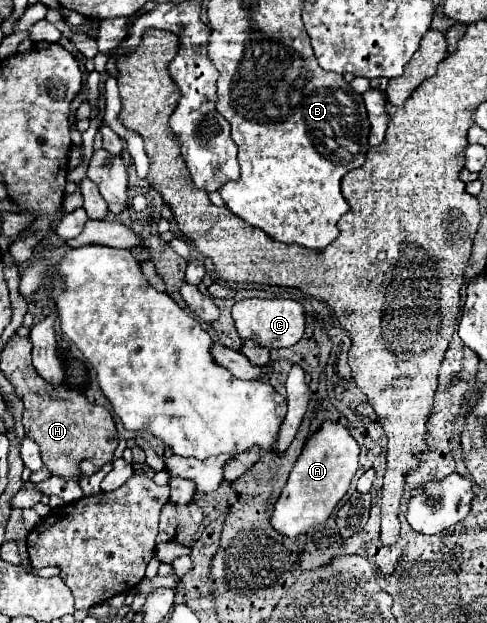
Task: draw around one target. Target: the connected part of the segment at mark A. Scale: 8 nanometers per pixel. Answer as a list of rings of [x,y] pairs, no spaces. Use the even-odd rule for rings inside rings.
[[[323,421],[319,431],[307,437],[305,447],[289,473],[287,485],[279,501],[275,503],[275,511],[271,517],[273,529],[295,539],[309,527],[325,523],[335,505],[343,499],[349,489],[349,483],[357,471],[357,457],[359,445],[351,437],[349,429],[333,421]]]

